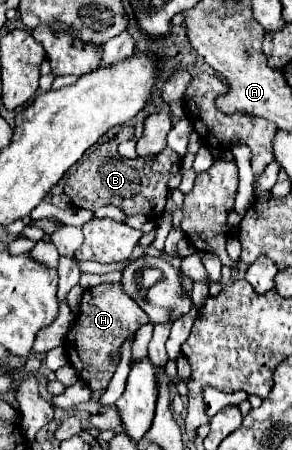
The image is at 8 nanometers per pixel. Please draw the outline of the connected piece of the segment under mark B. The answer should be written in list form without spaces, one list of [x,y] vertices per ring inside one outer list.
[[[120,127],[108,131],[98,143],[94,143],[82,157],[78,169],[66,179],[64,193],[70,197],[72,205],[82,209],[98,209],[104,205],[116,205],[126,215],[144,215],[156,219],[162,215],[168,199],[168,179],[174,177],[182,167],[182,157],[168,147],[154,159],[124,159],[118,153],[118,145],[128,135]]]

